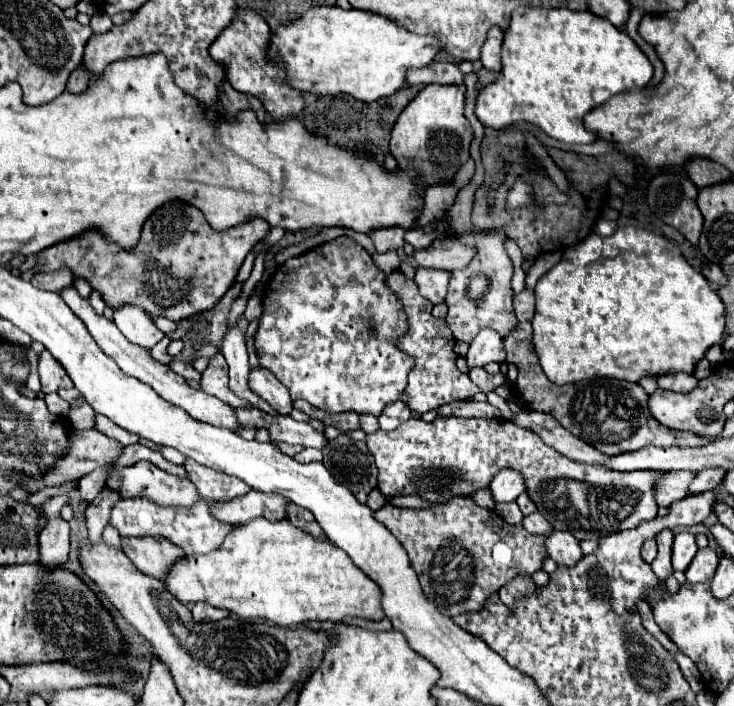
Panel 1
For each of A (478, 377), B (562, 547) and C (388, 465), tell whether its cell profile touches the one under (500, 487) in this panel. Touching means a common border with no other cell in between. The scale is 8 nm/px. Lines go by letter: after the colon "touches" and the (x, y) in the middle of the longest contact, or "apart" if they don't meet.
A: apart
B: apart
C: touches (512, 469)

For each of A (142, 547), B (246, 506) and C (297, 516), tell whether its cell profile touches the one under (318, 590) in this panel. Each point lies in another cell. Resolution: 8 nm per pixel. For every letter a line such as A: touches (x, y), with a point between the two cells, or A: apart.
A: touches (173, 566)
B: touches (263, 518)
C: touches (303, 529)

